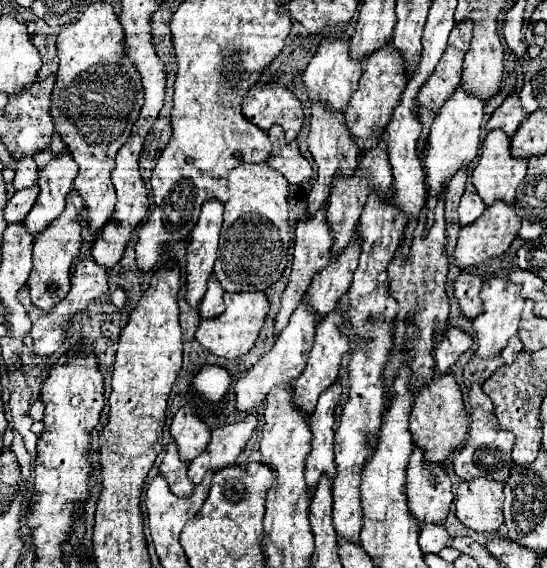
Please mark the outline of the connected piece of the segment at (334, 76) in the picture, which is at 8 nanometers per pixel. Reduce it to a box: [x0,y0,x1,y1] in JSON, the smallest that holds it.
[304,38,362,112]

